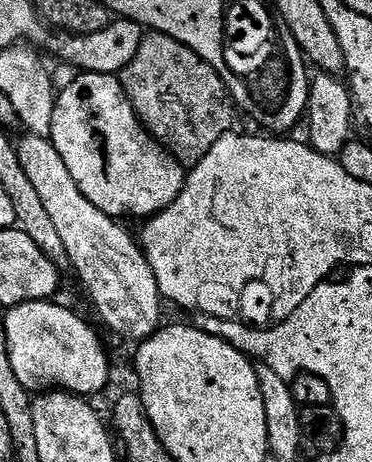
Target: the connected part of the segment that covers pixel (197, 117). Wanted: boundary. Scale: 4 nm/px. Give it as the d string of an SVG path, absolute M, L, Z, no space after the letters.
M147 33L136 56L123 68L120 81L142 127L187 168L193 168L216 140L235 129L236 107L226 91L226 78L172 36Z

